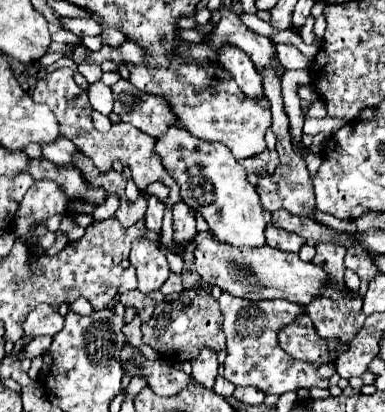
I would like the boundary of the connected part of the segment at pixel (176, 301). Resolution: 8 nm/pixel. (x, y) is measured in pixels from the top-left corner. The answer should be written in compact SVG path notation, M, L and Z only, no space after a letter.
M183 290L165 296L165 300L155 306L151 320L145 322L141 330L143 344L149 344L161 358L171 364L189 362L197 358L201 348L213 348L215 352L225 348L219 302L207 290Z

